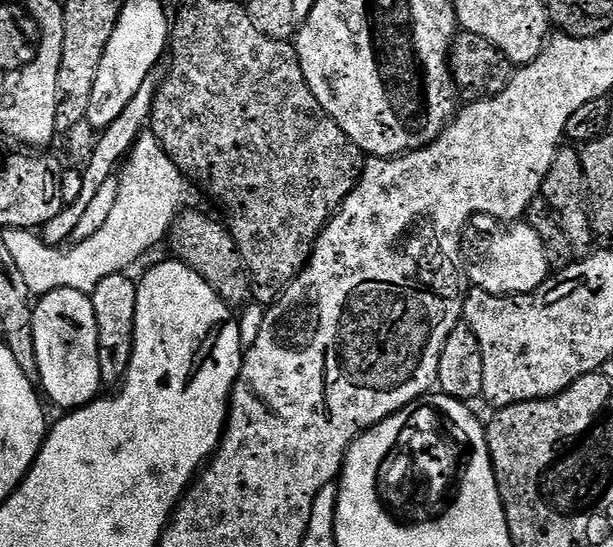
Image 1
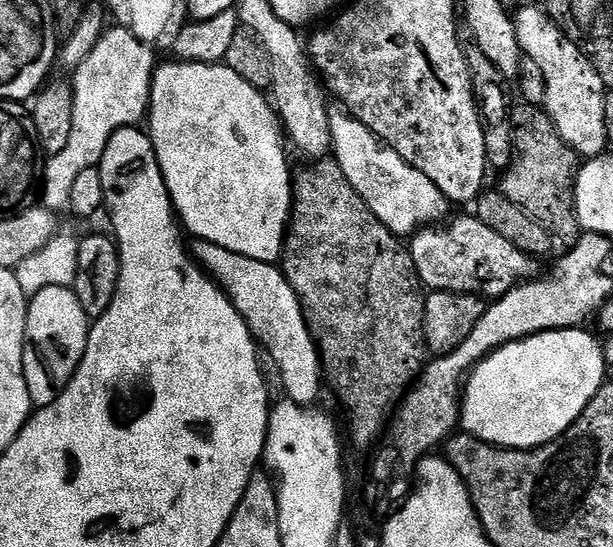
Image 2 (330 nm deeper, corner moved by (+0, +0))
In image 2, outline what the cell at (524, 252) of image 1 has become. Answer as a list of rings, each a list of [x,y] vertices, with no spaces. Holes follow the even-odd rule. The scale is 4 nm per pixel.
[[[336,106],[329,111],[331,155],[342,166],[346,182],[358,190],[358,194],[370,206],[370,210],[397,238],[408,238],[421,226],[432,226],[449,215],[450,201],[414,166],[407,162],[384,141],[379,140],[358,118],[354,118],[343,107]]]

